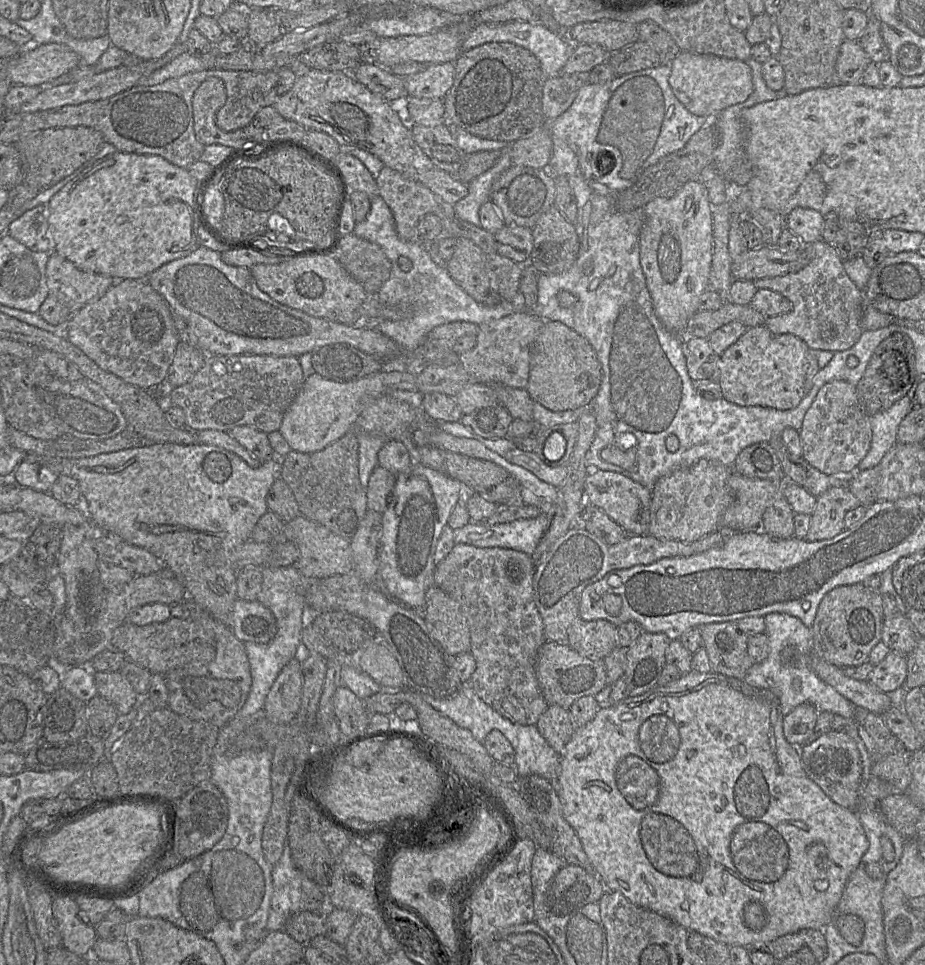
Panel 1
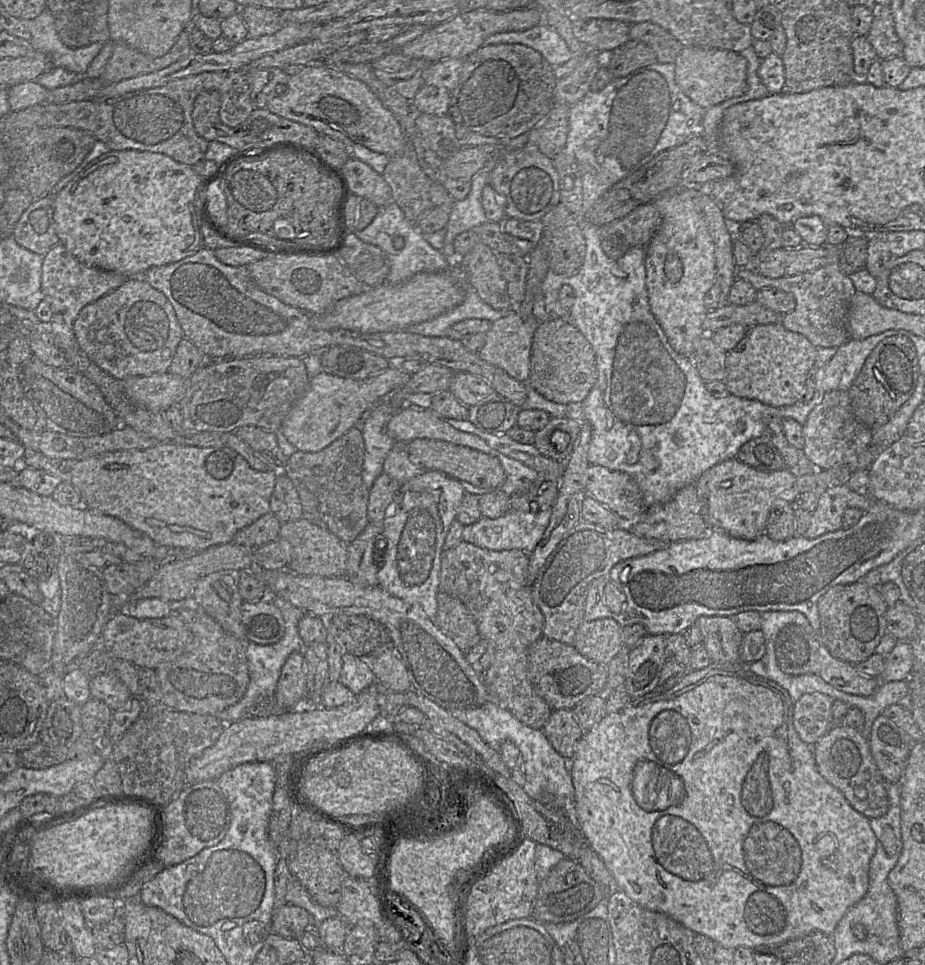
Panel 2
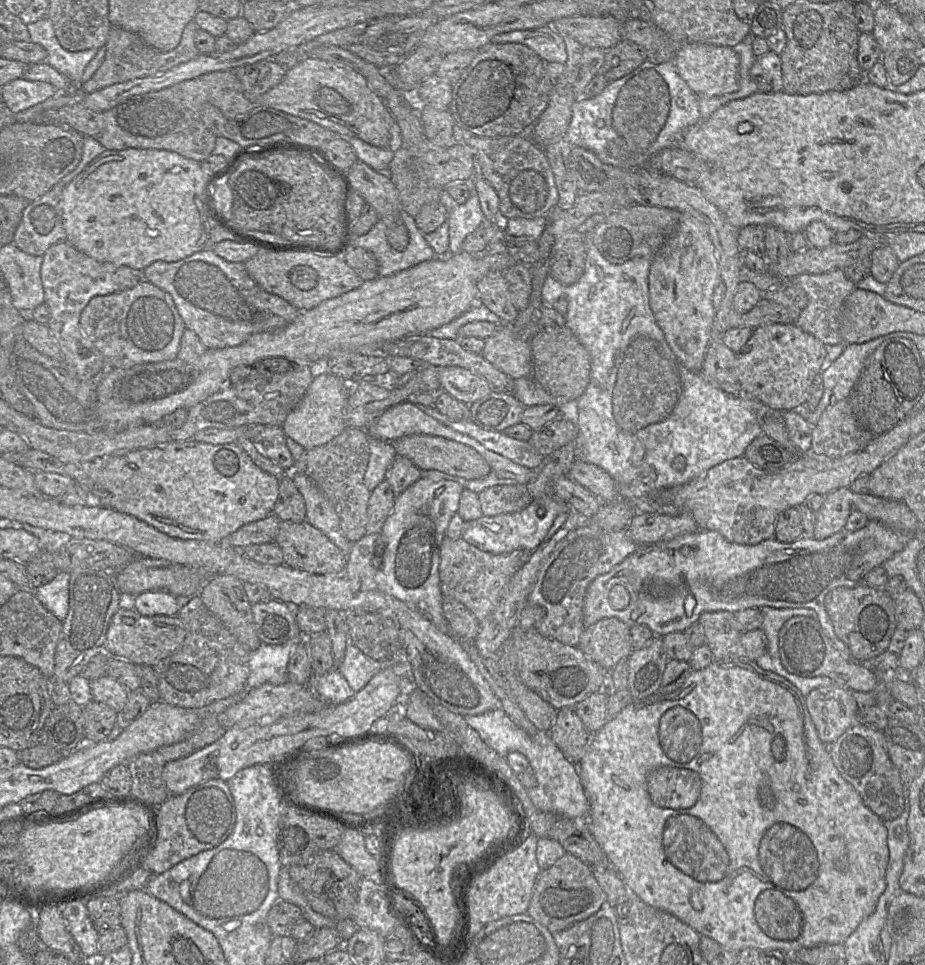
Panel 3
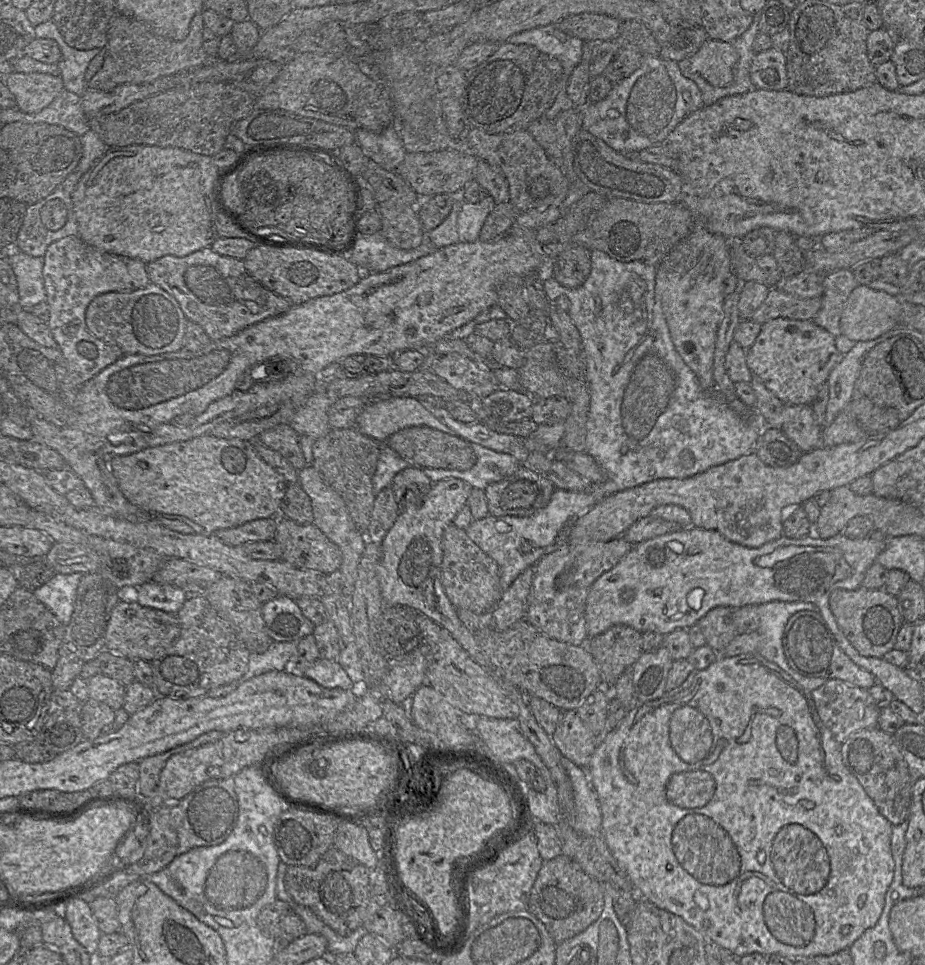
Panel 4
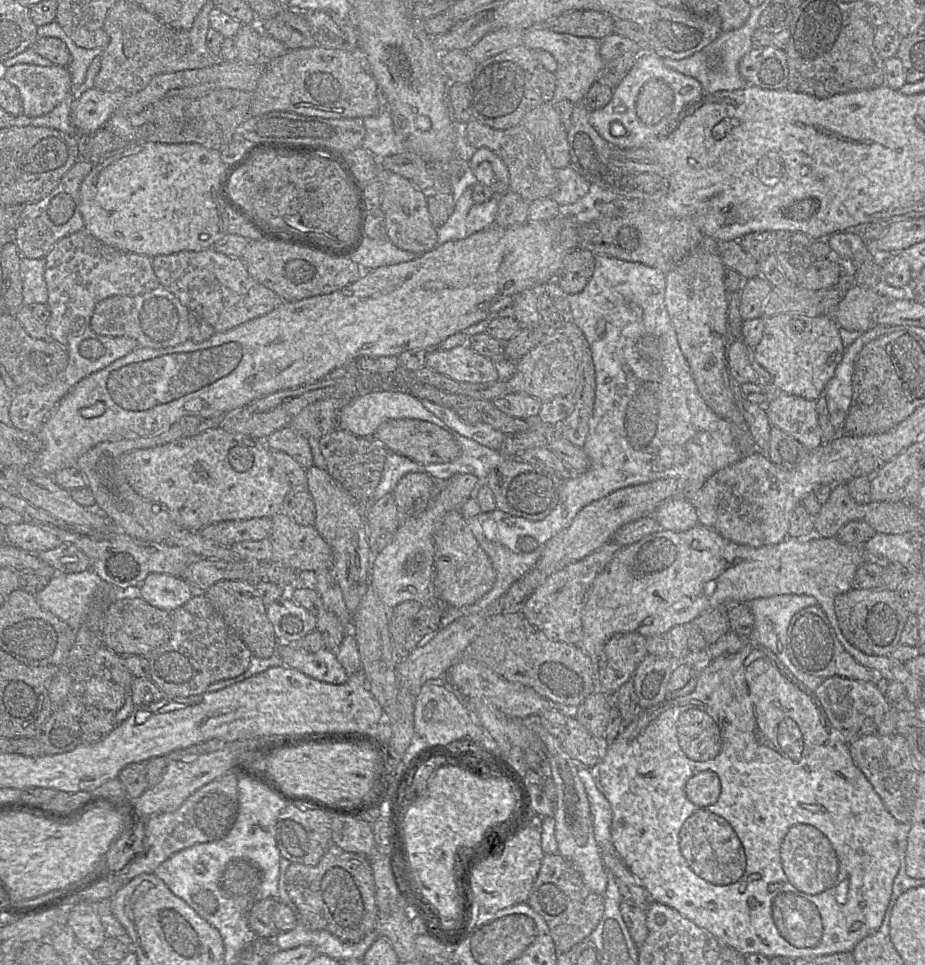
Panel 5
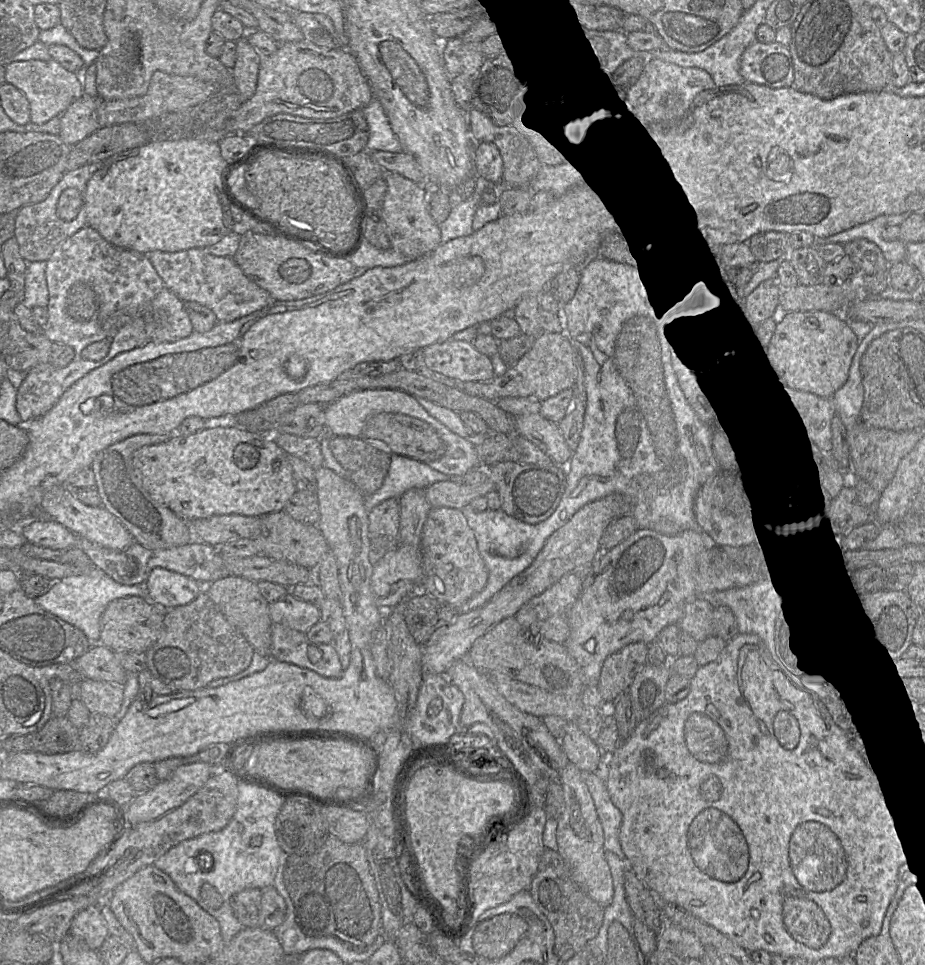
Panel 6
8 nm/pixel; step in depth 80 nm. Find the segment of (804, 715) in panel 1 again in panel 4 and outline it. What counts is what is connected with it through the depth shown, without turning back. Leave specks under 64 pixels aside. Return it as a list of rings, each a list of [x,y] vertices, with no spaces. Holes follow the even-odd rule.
[[[829,679],[814,689],[811,695],[820,719],[839,743],[845,742],[851,734],[859,730],[878,728],[880,706],[876,704],[868,689],[839,679]]]

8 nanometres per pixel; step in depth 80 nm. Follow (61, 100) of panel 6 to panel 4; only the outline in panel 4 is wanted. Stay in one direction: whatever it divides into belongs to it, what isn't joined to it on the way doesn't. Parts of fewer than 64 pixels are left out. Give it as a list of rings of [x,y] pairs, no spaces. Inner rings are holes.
[[[14,71],[4,81],[15,96],[16,108],[29,114],[47,107],[64,90],[62,77],[47,73]]]

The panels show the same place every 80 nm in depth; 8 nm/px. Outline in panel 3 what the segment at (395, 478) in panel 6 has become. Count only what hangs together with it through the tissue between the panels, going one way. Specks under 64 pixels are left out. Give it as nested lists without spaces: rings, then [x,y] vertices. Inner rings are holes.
[[[368,436],[369,462],[364,475],[364,483],[368,490],[385,480],[385,474],[392,464],[397,453],[392,442],[383,441],[372,436]]]

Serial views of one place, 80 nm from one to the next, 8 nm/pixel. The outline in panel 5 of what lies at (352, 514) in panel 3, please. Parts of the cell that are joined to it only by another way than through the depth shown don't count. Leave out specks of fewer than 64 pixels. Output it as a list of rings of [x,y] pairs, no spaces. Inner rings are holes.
[[[335,429],[319,439],[326,471],[351,496],[359,514],[366,519],[375,503],[375,490],[380,482],[388,450],[380,441],[356,436],[342,429]]]

